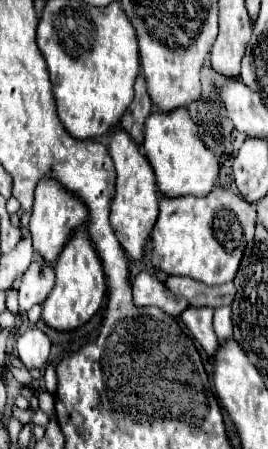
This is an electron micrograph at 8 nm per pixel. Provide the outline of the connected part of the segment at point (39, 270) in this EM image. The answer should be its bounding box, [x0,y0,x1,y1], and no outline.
[19,256,55,310]

